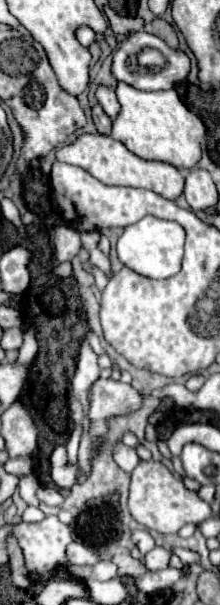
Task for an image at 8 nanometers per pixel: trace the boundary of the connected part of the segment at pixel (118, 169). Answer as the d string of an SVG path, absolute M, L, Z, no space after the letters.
M84 133L74 143L60 147L56 151L56 159L62 163L68 163L68 165L82 167L84 171L88 171L92 177L96 177L98 181L102 181L106 185L144 187L144 189L150 189L150 191L162 195L164 199L170 199L170 201L176 201L182 195L184 175L180 169L176 169L170 163L162 163L162 161L146 161L146 159L130 153L122 141L116 141L114 137L108 137L108 135Z

